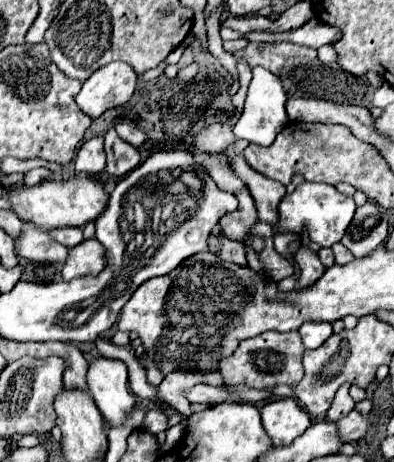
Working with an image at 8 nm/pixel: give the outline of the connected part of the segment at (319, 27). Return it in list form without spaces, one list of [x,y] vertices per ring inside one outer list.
[[[313,17],[306,22],[306,25],[302,25],[296,31],[286,31],[286,33],[248,33],[246,37],[250,41],[256,41],[256,43],[260,43],[260,41],[266,41],[266,43],[288,41],[288,43],[296,43],[296,45],[318,49],[324,43],[334,43],[338,33],[336,33],[334,27],[328,27],[318,17]]]

